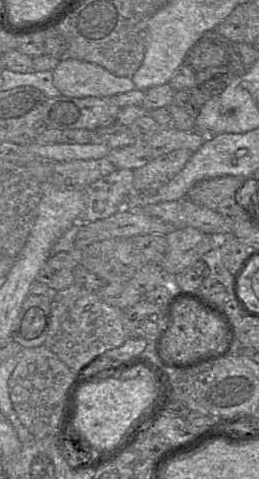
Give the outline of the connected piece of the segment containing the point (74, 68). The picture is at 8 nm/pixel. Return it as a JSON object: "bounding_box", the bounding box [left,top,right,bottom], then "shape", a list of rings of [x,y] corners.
{"bounding_box":[52,57,136,98],"shape":[[[69,57],[61,58],[52,73],[60,93],[74,98],[111,98],[136,88],[130,77],[116,76],[96,63]]]}

